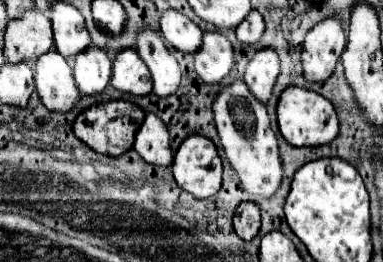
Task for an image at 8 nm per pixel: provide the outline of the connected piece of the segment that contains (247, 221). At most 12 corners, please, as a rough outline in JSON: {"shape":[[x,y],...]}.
{"shape":[[242,201],[234,213],[234,229],[250,241],[260,229],[260,207]]}

